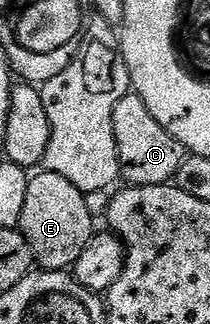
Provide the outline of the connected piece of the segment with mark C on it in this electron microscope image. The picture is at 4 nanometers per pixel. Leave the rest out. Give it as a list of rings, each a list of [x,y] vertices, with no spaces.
[[[129,94],[116,101],[116,109],[112,109],[116,149],[120,157],[120,176],[123,184],[131,187],[144,185],[167,185],[177,176],[181,165],[188,158],[184,145],[152,113],[148,113],[148,105],[139,95]]]

